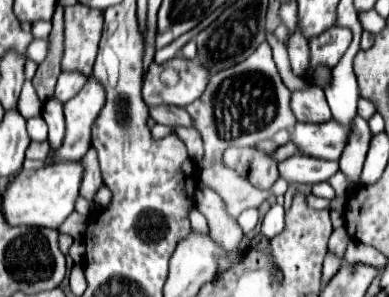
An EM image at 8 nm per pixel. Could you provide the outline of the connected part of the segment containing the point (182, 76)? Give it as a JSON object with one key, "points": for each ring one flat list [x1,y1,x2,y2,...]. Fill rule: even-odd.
{"points":[[174,57,162,65,152,63,142,77,142,99,148,107,178,105,186,107,206,89,210,73,184,57]]}

